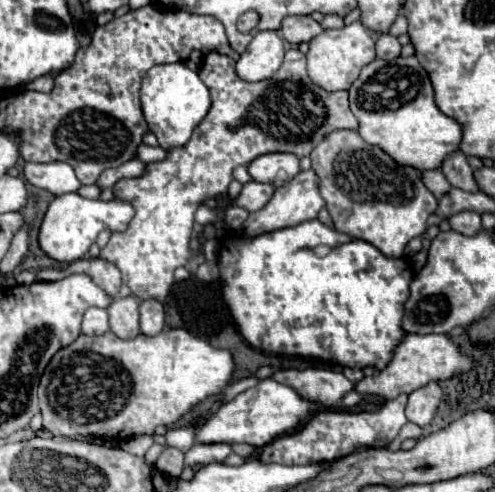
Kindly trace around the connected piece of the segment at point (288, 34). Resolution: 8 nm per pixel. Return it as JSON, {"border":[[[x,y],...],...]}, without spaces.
{"border":[[[289,16],[281,22],[281,34],[289,44],[309,42],[313,36],[321,34],[323,28],[311,16]]]}

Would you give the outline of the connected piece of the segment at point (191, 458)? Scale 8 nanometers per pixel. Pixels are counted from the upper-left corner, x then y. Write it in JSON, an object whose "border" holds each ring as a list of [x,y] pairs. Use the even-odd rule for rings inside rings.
{"border":[[[199,442],[185,454],[185,466],[223,462],[229,454],[231,454],[229,444],[201,444]]]}

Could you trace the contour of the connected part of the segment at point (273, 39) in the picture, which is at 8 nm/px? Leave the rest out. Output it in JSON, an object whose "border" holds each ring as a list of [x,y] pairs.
{"border":[[[257,32],[237,60],[237,76],[245,82],[273,78],[283,62],[283,38],[279,32]]]}

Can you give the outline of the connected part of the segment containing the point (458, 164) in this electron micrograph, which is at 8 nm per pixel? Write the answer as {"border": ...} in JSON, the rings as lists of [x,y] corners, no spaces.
{"border":[[[455,150],[441,166],[441,172],[449,180],[451,186],[467,190],[467,192],[477,192],[477,182],[473,180],[473,170],[461,150]]]}

